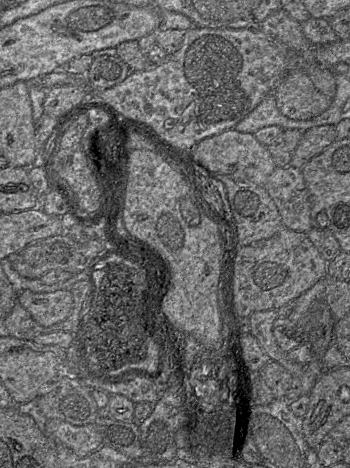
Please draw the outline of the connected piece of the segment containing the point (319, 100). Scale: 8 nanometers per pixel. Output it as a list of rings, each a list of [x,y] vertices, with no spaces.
[[[304,70],[286,74],[273,95],[279,111],[293,120],[309,120],[327,110],[332,99],[317,90]]]

